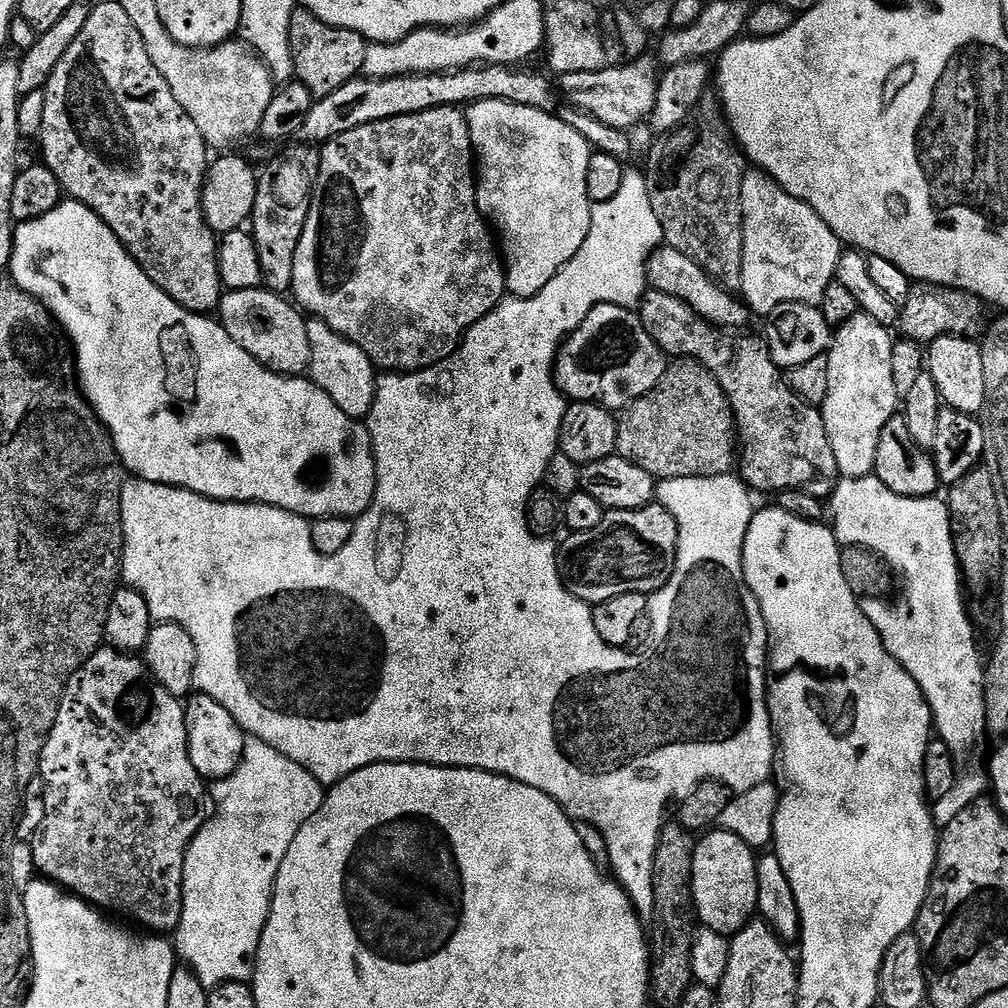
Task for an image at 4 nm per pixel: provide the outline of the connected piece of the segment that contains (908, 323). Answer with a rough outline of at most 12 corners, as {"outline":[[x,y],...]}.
{"outline":[[916,282],[898,332],[927,346],[940,336],[979,341],[985,301]]}

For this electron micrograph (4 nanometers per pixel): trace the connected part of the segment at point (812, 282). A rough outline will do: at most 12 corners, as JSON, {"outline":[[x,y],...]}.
{"outline":[[759,170],[742,182],[739,295],[818,306],[842,241]]}

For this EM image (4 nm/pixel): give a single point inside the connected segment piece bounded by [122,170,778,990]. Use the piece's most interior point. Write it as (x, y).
(442, 634)

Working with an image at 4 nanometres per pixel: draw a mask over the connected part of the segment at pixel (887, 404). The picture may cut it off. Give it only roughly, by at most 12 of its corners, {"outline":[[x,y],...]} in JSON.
{"outline":[[858,314],[826,353],[843,479],[873,475],[897,415],[893,333]]}

